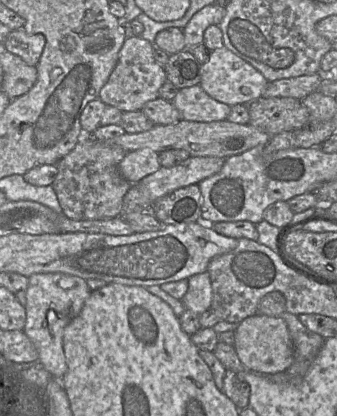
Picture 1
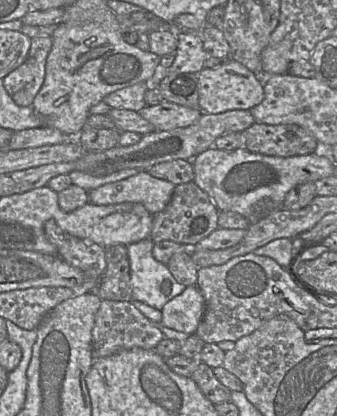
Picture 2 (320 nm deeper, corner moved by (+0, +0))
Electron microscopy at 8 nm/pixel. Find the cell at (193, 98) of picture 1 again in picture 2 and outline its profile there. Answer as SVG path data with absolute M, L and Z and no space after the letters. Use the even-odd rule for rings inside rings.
M162 101L155 106L145 106L139 115L150 122L155 131L169 131L186 128L199 120L200 109L192 109L172 102Z

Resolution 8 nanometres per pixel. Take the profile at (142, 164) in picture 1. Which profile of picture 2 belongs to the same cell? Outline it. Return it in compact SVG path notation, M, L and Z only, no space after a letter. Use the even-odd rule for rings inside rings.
M140 171L124 180L107 183L89 191L88 199L94 205L139 203L154 216L166 207L174 188L173 183L154 178L147 171Z

